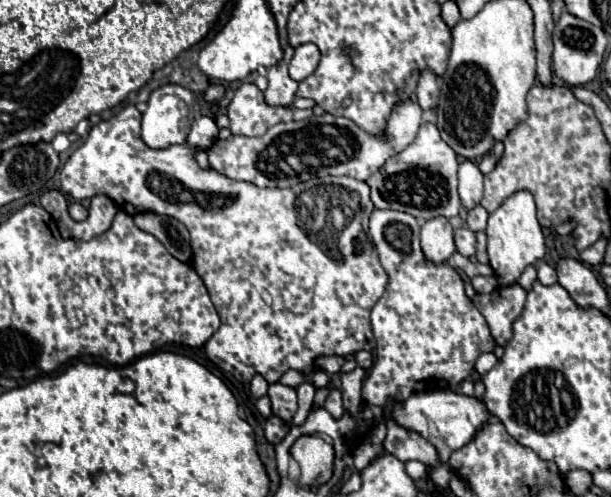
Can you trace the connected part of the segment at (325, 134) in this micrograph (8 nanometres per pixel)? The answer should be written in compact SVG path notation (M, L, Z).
M407 98L393 106L385 130L375 136L363 132L353 120L331 114L311 116L299 122L279 122L257 138L229 136L227 140L217 140L207 152L209 166L231 180L251 182L261 188L289 188L313 176L327 174L367 180L387 162L387 158L403 152L403 148L415 140L423 122L421 118L423 110L419 108L417 100Z

